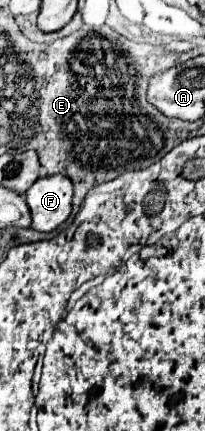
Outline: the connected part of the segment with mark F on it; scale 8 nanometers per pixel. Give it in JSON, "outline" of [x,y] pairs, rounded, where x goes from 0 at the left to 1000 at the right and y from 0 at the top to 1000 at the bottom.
{"outline":[[[312,404],[185,413],[127,445],[127,473],[156,497],[156,529],[263,538],[351,492],[361,432]]]}

